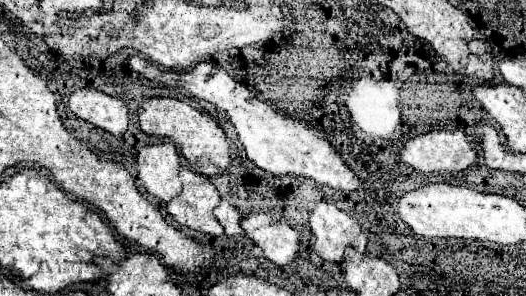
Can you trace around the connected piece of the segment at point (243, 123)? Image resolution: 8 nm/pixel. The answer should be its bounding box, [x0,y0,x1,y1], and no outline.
[149,62,361,192]

